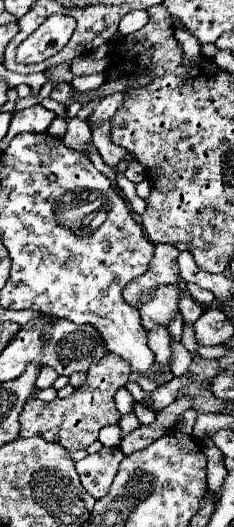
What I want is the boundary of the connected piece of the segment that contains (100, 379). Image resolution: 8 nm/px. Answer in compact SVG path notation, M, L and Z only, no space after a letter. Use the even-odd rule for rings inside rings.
M108 353L100 363L92 365L92 369L88 371L86 385L78 387L78 391L72 397L54 399L52 403L44 403L36 397L28 399L24 411L20 413L20 437L40 435L46 441L60 443L68 451L86 449L98 439L98 431L104 425L116 423L120 419L114 403L114 393L128 383L128 375L130 375L128 363L116 357L114 353Z

